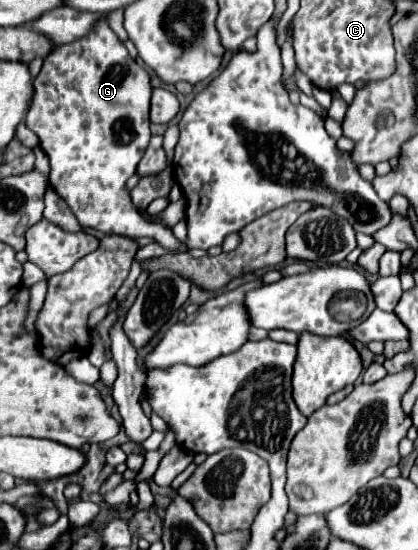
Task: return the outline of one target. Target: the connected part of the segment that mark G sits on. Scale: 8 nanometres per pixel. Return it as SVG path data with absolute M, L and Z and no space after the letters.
M97 20L81 40L53 46L33 86L35 96L25 124L37 134L49 158L51 188L67 202L81 228L133 238L149 236L165 248L185 252L187 246L169 228L151 224L137 212L125 186L151 138L151 82L147 70L127 54L107 20Z

